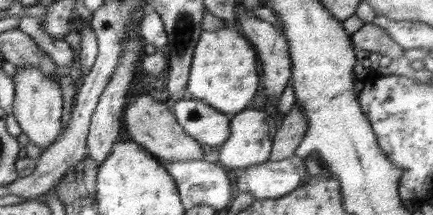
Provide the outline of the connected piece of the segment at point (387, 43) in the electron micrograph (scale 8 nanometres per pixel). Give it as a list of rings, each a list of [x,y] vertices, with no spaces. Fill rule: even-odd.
[[[370,22],[365,23],[358,31],[353,33],[354,42],[358,49],[365,49],[372,53],[381,53],[391,58],[404,57],[404,49],[398,45],[384,28]]]

